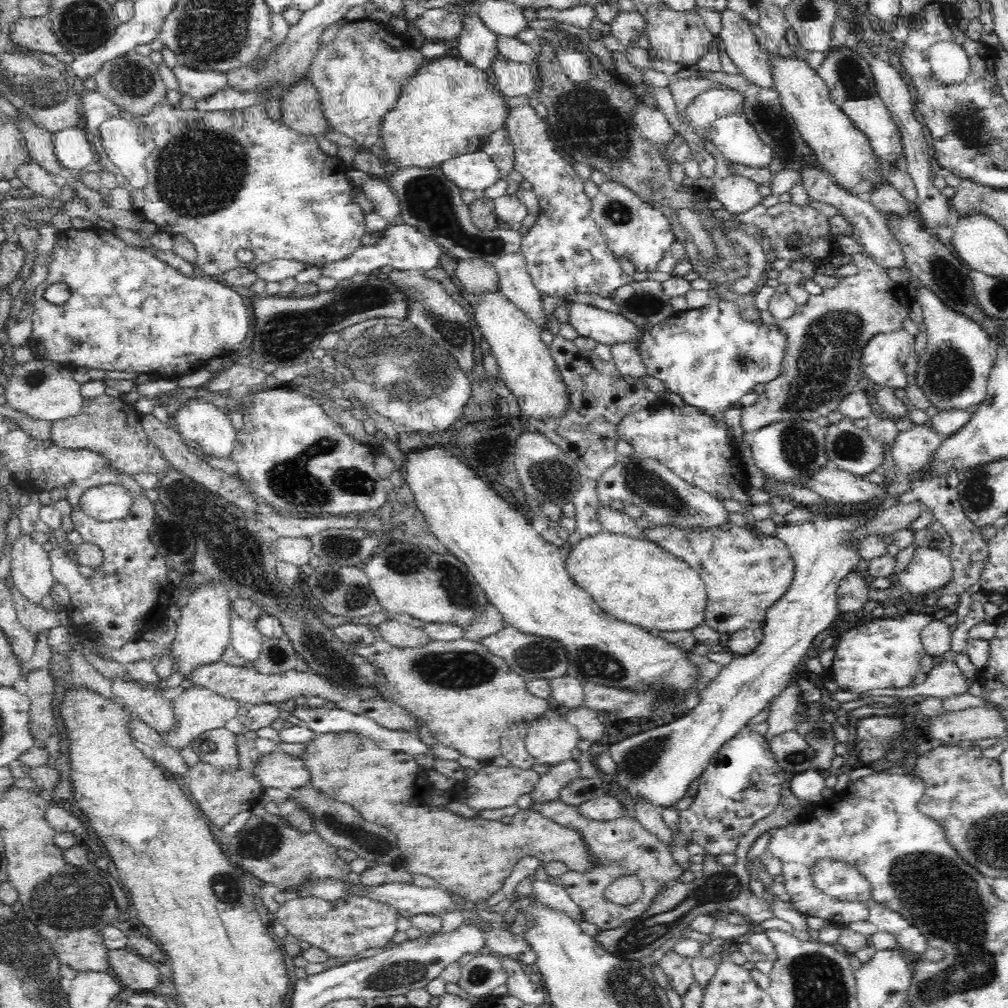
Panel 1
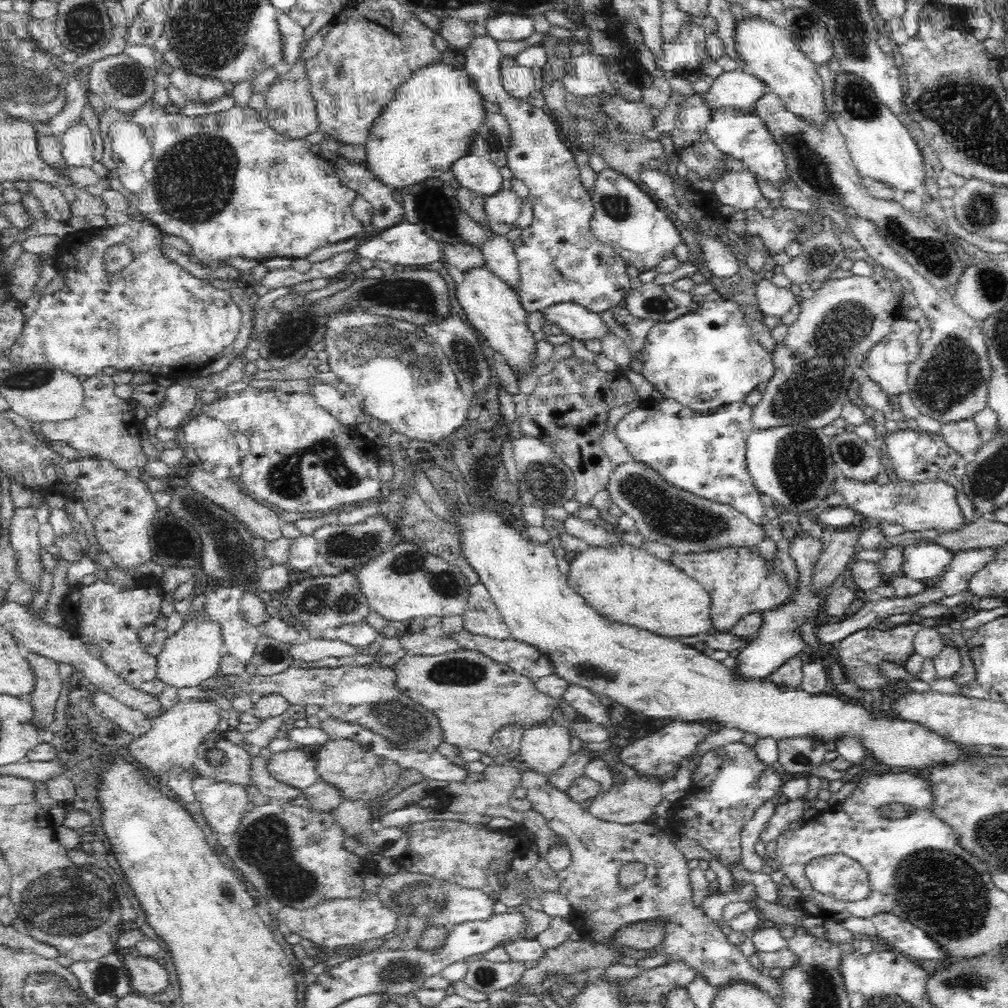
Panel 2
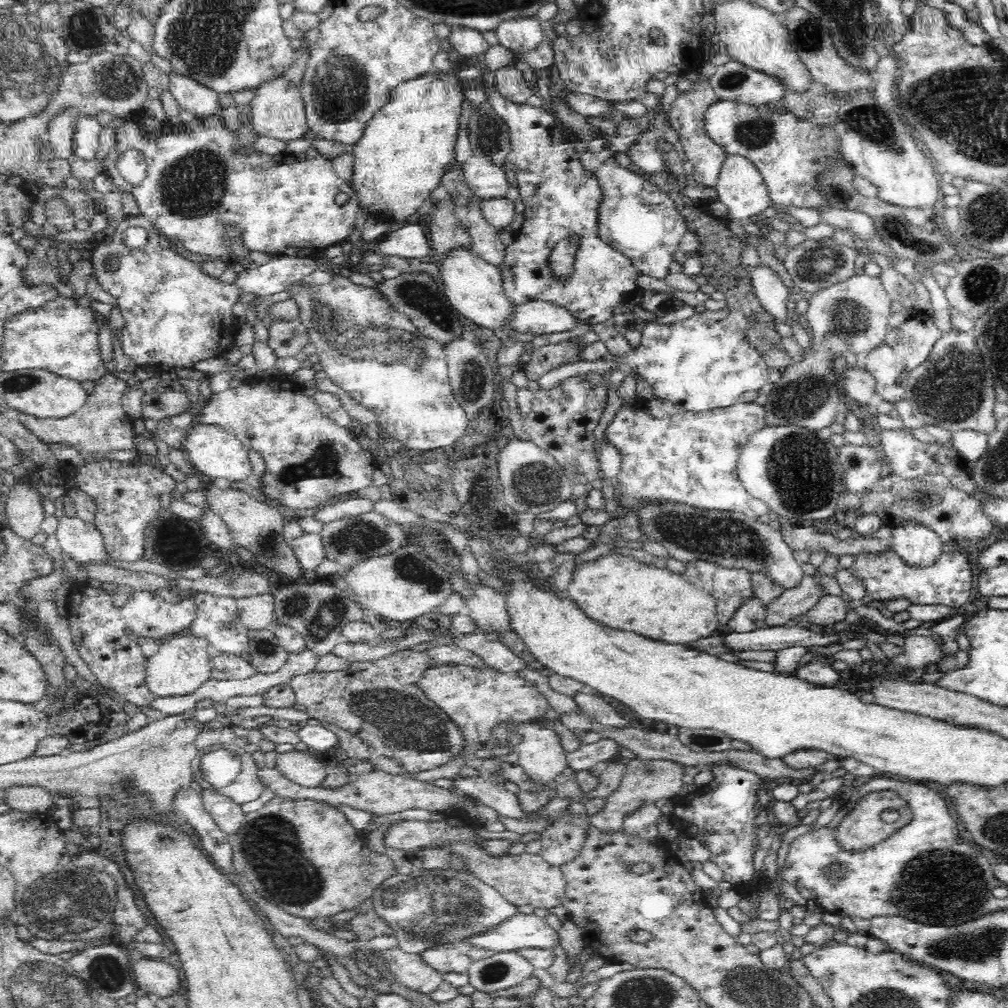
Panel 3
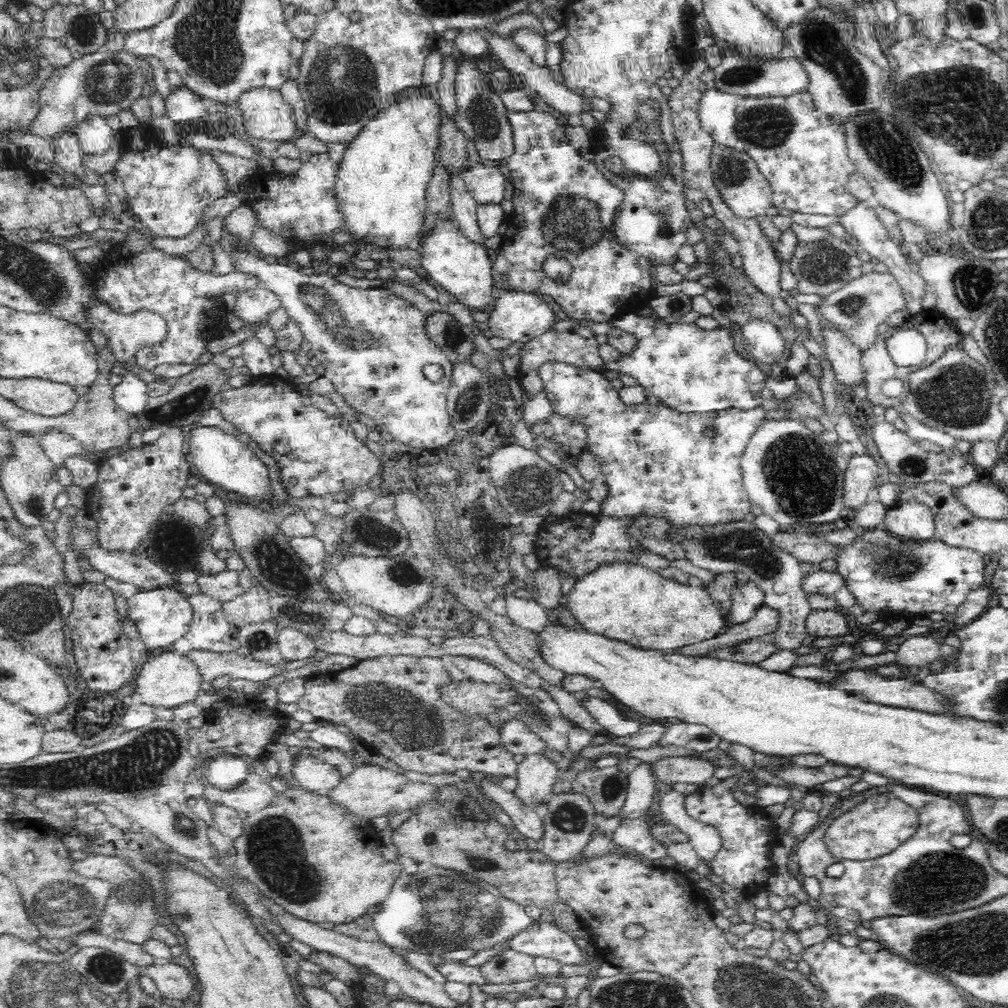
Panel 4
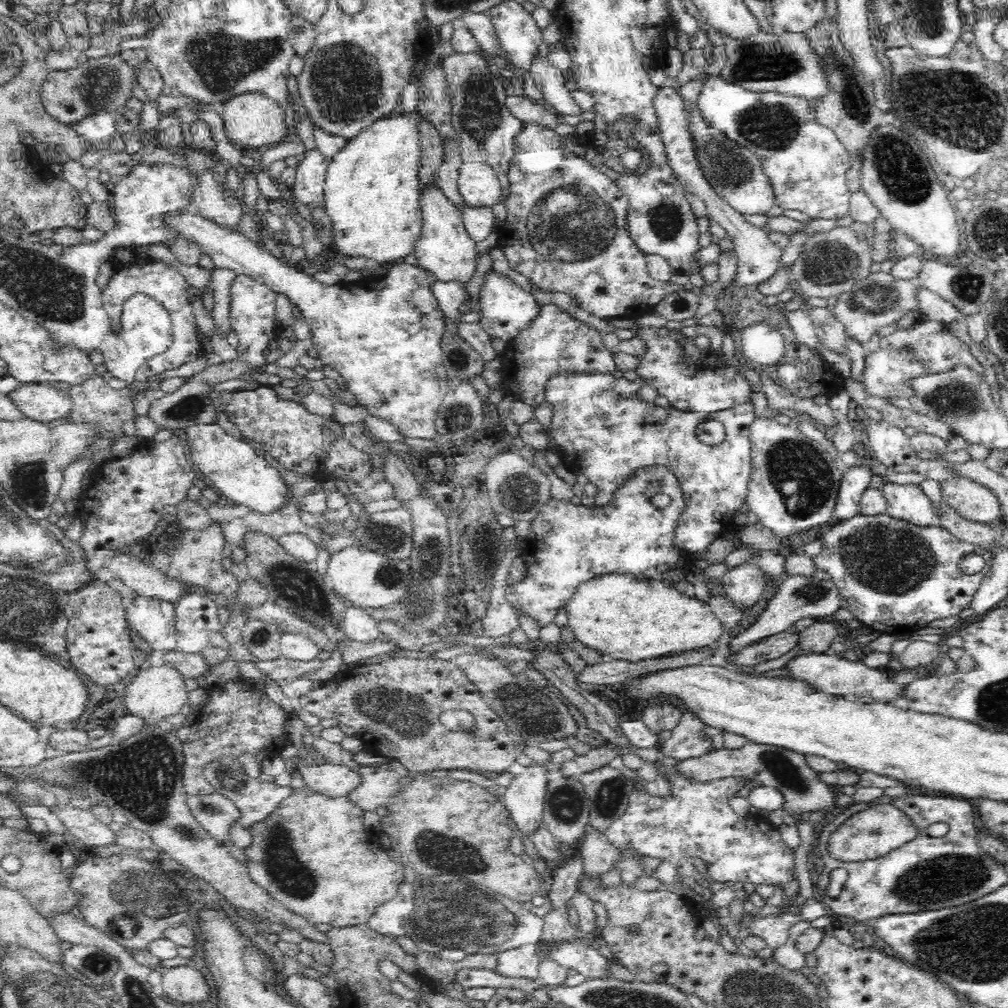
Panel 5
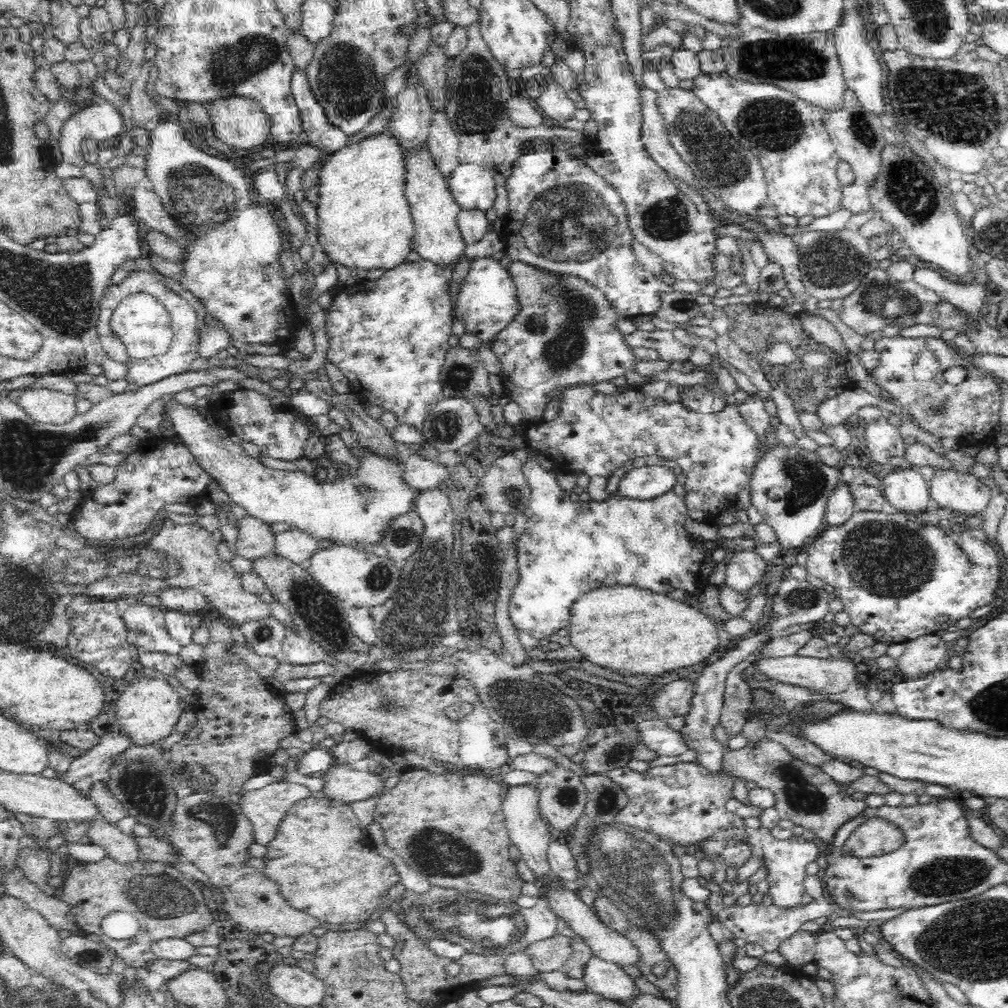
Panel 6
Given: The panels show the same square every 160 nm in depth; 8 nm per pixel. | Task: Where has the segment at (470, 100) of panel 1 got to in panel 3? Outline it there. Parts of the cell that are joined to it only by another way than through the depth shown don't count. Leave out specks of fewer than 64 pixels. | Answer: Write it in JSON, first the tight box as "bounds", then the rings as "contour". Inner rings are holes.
{"bounds":[349,72,466,226],"contour":[[[431,72],[421,78],[404,82],[401,86],[396,87],[391,92],[389,101],[380,110],[378,110],[378,112],[374,113],[374,116],[366,123],[362,136],[358,139],[358,142],[355,142],[350,147],[350,152],[353,156],[353,161],[351,162],[353,169],[351,170],[349,185],[354,189],[355,200],[357,201],[359,208],[362,208],[362,211],[366,211],[368,217],[373,217],[381,222],[394,223],[394,225],[398,226],[406,226],[414,222],[412,218],[418,214],[418,210],[423,206],[422,204],[424,204],[424,202],[432,196],[432,192],[440,186],[444,167],[450,161],[454,161],[454,148],[459,130],[458,121],[460,119],[460,112],[463,109],[462,105],[465,107],[466,102],[464,101],[461,82],[459,78],[451,75],[440,75]]]}

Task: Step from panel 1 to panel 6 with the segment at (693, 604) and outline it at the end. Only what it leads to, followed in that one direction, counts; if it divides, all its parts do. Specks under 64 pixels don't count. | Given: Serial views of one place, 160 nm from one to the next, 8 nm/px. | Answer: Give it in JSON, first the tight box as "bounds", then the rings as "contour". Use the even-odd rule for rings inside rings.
{"bounds":[568,586,719,677],"contour":[[[614,586],[590,590],[574,602],[570,614],[568,638],[572,646],[578,648],[592,664],[622,675],[657,677],[678,668],[692,668],[716,652],[719,643],[715,621],[700,612],[697,606],[636,587]]]}

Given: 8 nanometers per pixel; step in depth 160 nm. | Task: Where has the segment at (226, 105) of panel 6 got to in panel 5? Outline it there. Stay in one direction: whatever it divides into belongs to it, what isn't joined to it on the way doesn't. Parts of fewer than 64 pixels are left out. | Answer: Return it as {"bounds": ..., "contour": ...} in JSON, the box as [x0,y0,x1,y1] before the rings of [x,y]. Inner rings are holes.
{"bounds":[219,93,287,150],"contour":[[[246,93],[233,96],[219,105],[226,138],[241,149],[263,150],[278,142],[282,142],[287,134],[283,110],[260,93]]]}

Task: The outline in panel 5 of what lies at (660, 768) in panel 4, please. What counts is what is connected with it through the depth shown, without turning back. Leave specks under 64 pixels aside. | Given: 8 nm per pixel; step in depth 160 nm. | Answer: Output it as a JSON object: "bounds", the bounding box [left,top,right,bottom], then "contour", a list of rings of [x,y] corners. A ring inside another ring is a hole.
{"bounds":[674,741,844,823],"contour":[[[748,741],[741,747],[728,749],[723,747],[715,749],[710,754],[700,758],[688,758],[674,764],[674,769],[686,777],[700,781],[713,781],[714,779],[740,777],[759,786],[770,786],[779,790],[784,797],[783,808],[788,816],[798,816],[805,812],[818,812],[824,816],[823,823],[832,818],[844,808],[838,806],[840,789],[830,783],[822,781],[820,773],[810,768],[806,762],[806,755],[788,750],[781,746]]]}

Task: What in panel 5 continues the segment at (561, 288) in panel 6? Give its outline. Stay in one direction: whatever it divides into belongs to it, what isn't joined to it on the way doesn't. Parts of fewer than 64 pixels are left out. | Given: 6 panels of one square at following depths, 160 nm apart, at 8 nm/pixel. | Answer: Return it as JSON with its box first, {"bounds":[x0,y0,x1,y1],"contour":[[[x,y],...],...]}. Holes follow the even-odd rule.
{"bounds":[500,304,617,408],"contour":[[[542,304],[539,306],[535,317],[518,334],[507,342],[504,353],[500,356],[503,362],[502,379],[506,391],[514,400],[522,400],[535,408],[545,400],[546,382],[552,380],[558,374],[588,373],[610,374],[617,370],[614,362],[615,349],[609,349],[602,341],[603,333],[590,324],[584,324],[570,316],[566,310],[562,310],[556,304]]]}

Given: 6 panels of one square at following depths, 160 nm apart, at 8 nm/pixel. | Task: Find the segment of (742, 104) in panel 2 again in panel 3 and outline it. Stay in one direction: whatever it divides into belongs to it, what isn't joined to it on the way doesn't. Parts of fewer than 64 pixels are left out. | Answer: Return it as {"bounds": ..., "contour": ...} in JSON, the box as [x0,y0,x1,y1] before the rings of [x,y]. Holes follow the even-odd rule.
{"bounds":[711,59,788,105],"contour":[[[730,59],[718,66],[711,84],[718,100],[751,105],[776,104],[788,92],[782,79]]]}

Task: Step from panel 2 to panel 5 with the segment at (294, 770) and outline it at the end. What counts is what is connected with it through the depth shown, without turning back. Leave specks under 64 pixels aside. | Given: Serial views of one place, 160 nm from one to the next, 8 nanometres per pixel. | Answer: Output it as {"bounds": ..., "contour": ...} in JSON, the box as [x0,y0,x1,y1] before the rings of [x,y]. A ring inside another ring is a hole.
{"bounds":[300,762,362,798],"contour":[[[320,762],[306,766],[300,773],[306,787],[330,798],[348,797],[362,785],[362,775],[346,765]]]}

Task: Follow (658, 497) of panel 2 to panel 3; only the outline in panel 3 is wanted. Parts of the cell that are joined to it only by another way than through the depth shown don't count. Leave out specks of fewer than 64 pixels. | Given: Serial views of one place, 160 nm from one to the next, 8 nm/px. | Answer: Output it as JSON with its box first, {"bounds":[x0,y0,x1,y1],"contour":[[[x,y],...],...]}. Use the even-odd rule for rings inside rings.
{"bounds":[637,502,804,590],"contour":[[[652,502],[637,511],[642,531],[648,540],[658,542],[670,558],[682,563],[703,561],[724,568],[746,570],[750,574],[768,574],[776,586],[784,590],[798,588],[804,578],[802,566],[796,562],[793,551],[782,540],[782,535],[768,523],[762,523],[742,513],[717,510],[695,510],[682,504]]]}

